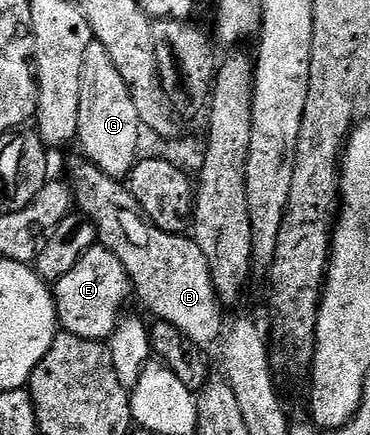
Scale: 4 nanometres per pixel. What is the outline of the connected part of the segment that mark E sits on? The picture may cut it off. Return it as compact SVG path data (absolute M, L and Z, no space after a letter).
M96 246L87 251L85 258L81 258L81 262L77 262L77 266L73 266L65 278L54 281L53 295L62 331L77 338L107 342L124 315L123 307L127 299L132 299L133 289L129 274L125 266L121 266L117 254Z

